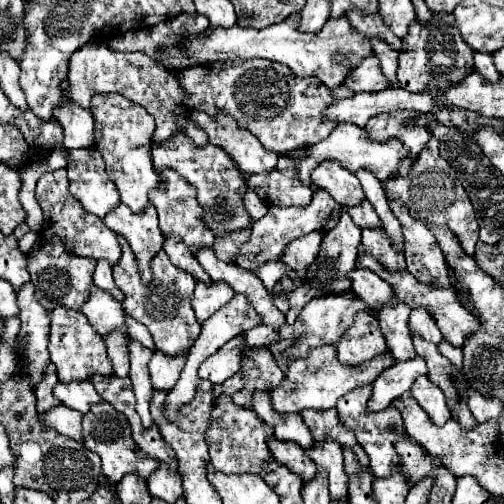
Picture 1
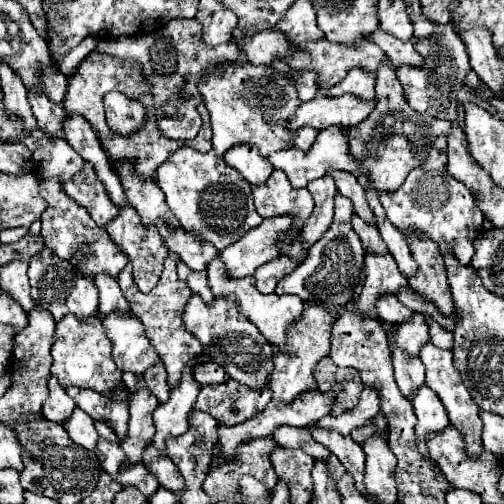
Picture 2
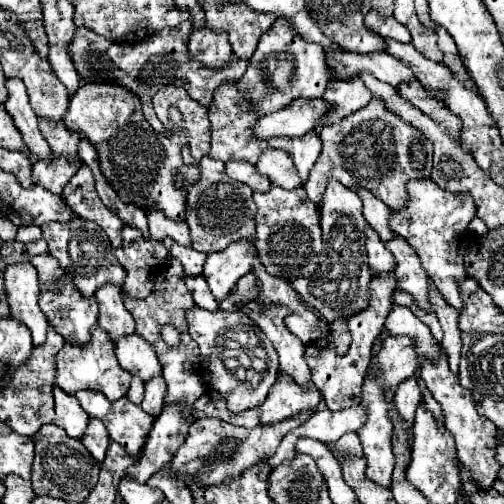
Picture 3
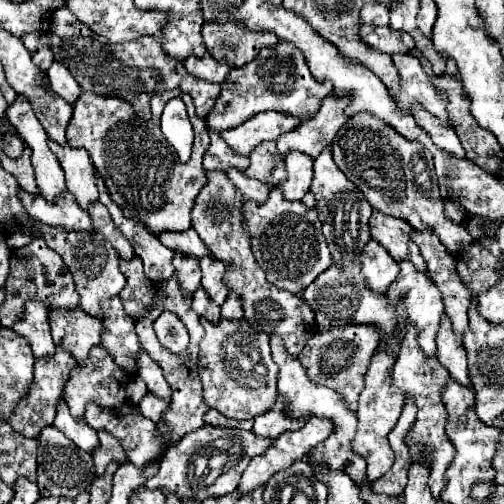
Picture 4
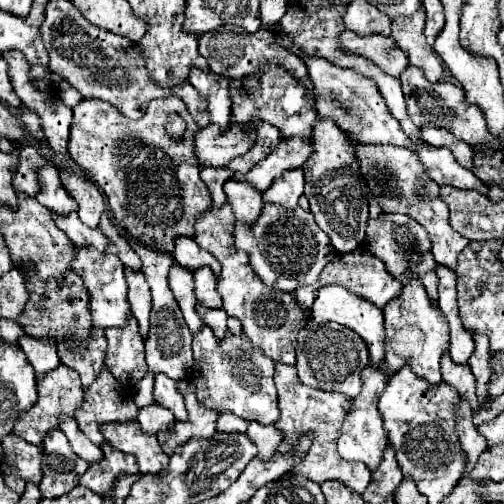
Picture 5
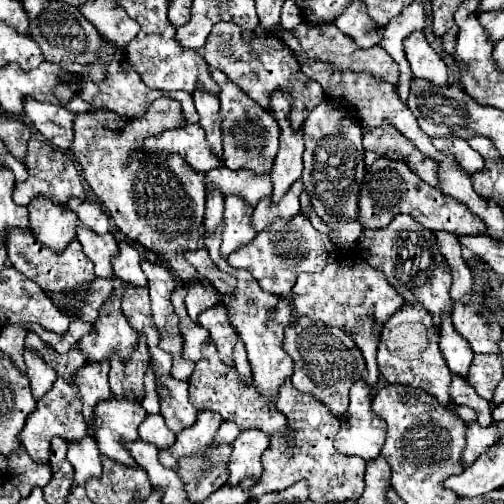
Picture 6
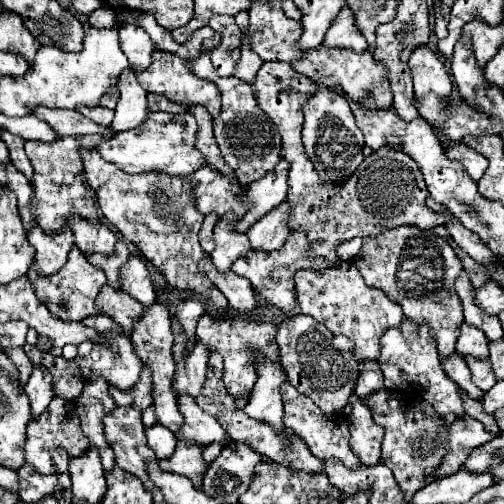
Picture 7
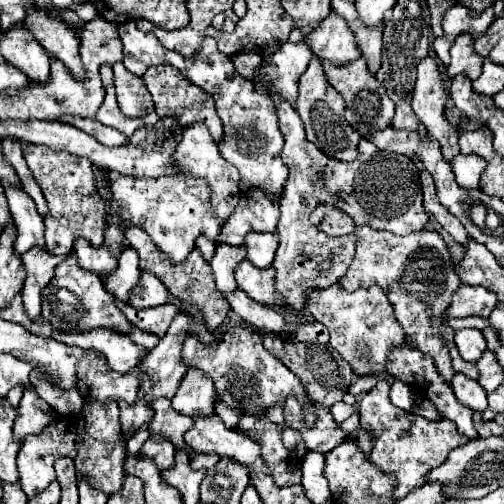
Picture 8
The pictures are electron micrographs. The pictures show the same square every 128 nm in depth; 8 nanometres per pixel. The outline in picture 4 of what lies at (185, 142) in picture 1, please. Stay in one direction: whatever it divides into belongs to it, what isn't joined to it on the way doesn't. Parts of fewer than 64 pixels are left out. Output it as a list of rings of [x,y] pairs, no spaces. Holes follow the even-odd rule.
[[[210,170],[206,172],[208,182],[200,190],[196,204],[192,208],[192,228],[198,232],[200,240],[206,244],[210,254],[216,260],[230,262],[230,270],[226,274],[226,286],[228,290],[240,292],[242,304],[244,304],[244,318],[254,326],[254,328],[266,328],[268,334],[276,334],[284,338],[286,350],[294,356],[298,356],[308,342],[310,336],[316,334],[316,318],[312,308],[292,292],[278,290],[274,284],[270,284],[264,276],[264,270],[258,266],[254,260],[252,248],[250,248],[250,236],[244,228],[244,198],[240,196],[240,190],[228,180],[226,172],[222,170]]]

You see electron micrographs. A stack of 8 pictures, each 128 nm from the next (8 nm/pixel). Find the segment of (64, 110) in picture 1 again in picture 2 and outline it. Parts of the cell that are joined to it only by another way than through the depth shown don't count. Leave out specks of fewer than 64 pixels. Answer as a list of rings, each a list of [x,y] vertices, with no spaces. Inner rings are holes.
[[[68,114],[64,118],[64,140],[90,164],[94,164],[96,174],[100,176],[100,180],[104,182],[108,196],[112,198],[112,202],[120,208],[128,206],[128,202],[124,200],[124,192],[122,192],[122,184],[118,180],[118,176],[114,174],[114,170],[108,164],[108,156],[94,132],[94,128],[82,120],[80,114]]]

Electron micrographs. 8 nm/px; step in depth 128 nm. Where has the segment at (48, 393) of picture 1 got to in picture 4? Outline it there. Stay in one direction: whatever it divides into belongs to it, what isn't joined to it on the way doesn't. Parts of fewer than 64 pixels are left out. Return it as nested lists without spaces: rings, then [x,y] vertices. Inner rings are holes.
[[[60,400],[58,404],[58,412],[54,418],[54,426],[58,430],[62,430],[78,448],[92,452],[98,446],[98,436],[96,430],[92,426],[88,426],[84,420],[76,420],[70,412],[64,400]]]

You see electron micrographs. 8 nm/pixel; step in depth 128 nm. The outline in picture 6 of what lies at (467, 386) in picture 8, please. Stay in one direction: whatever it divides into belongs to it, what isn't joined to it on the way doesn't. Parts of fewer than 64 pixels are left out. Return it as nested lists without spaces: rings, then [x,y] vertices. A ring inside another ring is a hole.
[[[450,314],[444,316],[444,324],[440,328],[440,350],[444,354],[444,360],[452,374],[458,376],[468,376],[470,362],[474,358],[474,352],[470,344],[452,328],[452,318]]]

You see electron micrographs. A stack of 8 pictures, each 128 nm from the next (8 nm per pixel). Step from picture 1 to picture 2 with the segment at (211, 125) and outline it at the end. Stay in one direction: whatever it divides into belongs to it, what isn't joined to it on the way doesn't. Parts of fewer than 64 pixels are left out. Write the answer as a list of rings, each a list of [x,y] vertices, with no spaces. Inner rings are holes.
[[[238,144],[230,148],[222,158],[228,166],[236,168],[252,186],[264,184],[274,170],[272,164],[268,164],[268,158],[260,156],[260,152],[250,144]]]

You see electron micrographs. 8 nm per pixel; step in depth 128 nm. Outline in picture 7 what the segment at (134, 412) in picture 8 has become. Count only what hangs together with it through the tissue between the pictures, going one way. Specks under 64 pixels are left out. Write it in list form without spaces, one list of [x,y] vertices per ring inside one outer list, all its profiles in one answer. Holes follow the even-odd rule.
[[[142,368],[140,380],[136,382],[136,388],[130,388],[128,392],[120,392],[110,388],[110,394],[116,402],[116,406],[126,406],[126,408],[136,408],[144,412],[146,408],[152,406],[152,376],[148,368]]]

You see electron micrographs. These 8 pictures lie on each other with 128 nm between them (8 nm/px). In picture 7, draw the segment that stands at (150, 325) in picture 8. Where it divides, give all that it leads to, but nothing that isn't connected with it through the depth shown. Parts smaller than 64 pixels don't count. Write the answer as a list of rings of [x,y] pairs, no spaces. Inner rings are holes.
[[[104,284],[100,296],[96,296],[96,304],[100,304],[100,314],[112,318],[126,332],[132,332],[134,320],[138,320],[144,314],[144,306],[140,302],[132,300],[132,296],[108,284]]]

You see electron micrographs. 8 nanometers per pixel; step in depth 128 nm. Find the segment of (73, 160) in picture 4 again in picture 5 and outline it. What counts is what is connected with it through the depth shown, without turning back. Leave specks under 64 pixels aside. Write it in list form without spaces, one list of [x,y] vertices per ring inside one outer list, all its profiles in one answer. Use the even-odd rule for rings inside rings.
[[[60,168],[60,178],[64,188],[78,202],[80,220],[90,228],[96,228],[104,212],[104,198],[96,184],[92,184],[92,180],[88,180],[86,176],[72,172],[70,168]]]

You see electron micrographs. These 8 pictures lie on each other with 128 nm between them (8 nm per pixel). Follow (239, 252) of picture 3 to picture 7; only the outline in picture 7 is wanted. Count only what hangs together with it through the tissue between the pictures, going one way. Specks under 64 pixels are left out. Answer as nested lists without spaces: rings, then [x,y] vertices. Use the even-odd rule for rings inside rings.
[[[190,298],[190,300],[184,300],[178,304],[178,310],[176,310],[176,318],[186,334],[186,338],[190,340],[188,342],[188,348],[192,348],[192,340],[194,340],[194,332],[196,332],[196,322],[198,318],[206,312],[206,304],[200,302],[198,298]]]

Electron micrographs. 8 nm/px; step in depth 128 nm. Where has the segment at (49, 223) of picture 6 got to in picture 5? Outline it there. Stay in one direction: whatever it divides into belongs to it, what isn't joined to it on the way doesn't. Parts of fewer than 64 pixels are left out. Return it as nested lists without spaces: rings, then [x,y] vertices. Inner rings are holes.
[[[48,160],[46,168],[42,168],[40,172],[40,194],[36,196],[36,200],[46,206],[48,210],[56,212],[56,214],[70,214],[70,212],[76,212],[78,204],[72,200],[72,196],[68,196],[66,188],[62,186],[60,182],[60,176],[58,176],[58,168],[52,160]]]

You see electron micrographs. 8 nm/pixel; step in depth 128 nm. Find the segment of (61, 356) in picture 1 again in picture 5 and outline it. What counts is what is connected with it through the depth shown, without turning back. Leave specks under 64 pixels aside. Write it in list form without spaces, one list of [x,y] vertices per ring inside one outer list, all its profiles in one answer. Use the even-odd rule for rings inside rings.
[[[104,368],[96,376],[90,388],[84,390],[84,404],[76,414],[78,428],[98,446],[104,438],[100,424],[106,422],[130,422],[136,420],[136,404],[126,388],[120,388],[120,382]]]

